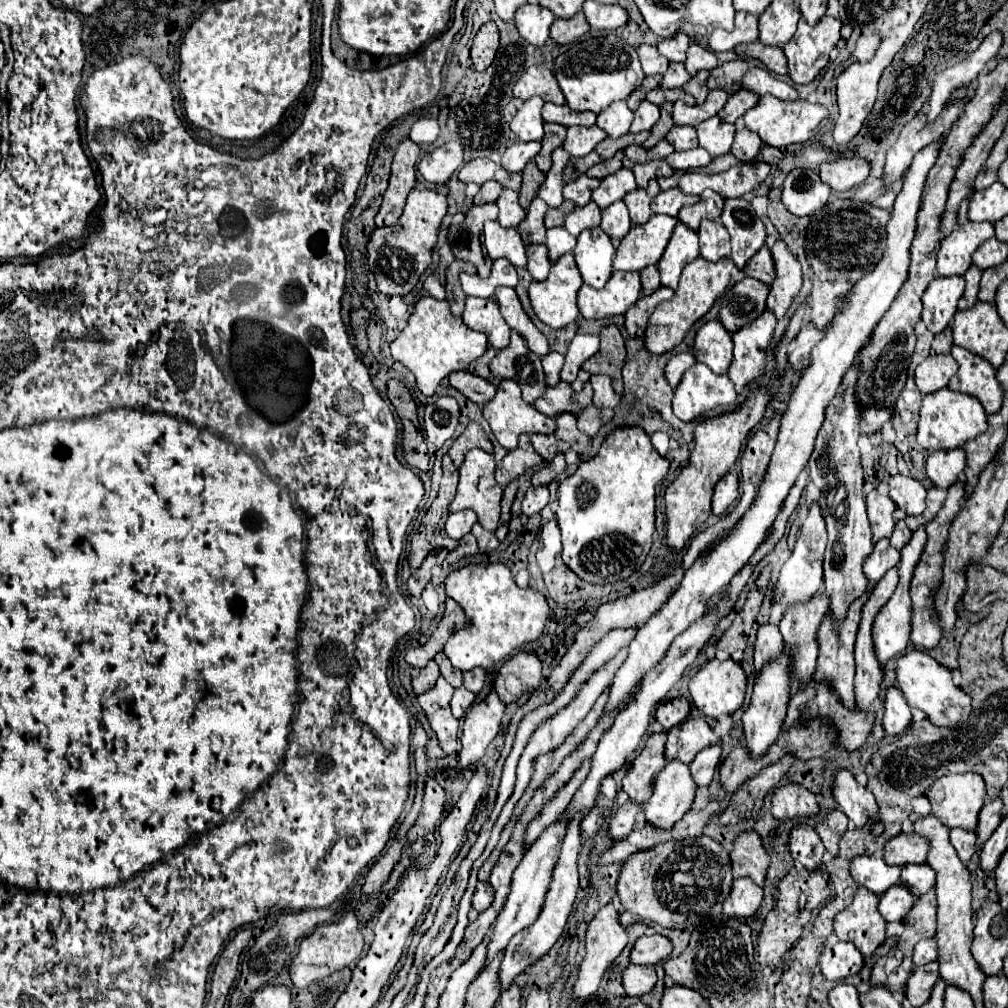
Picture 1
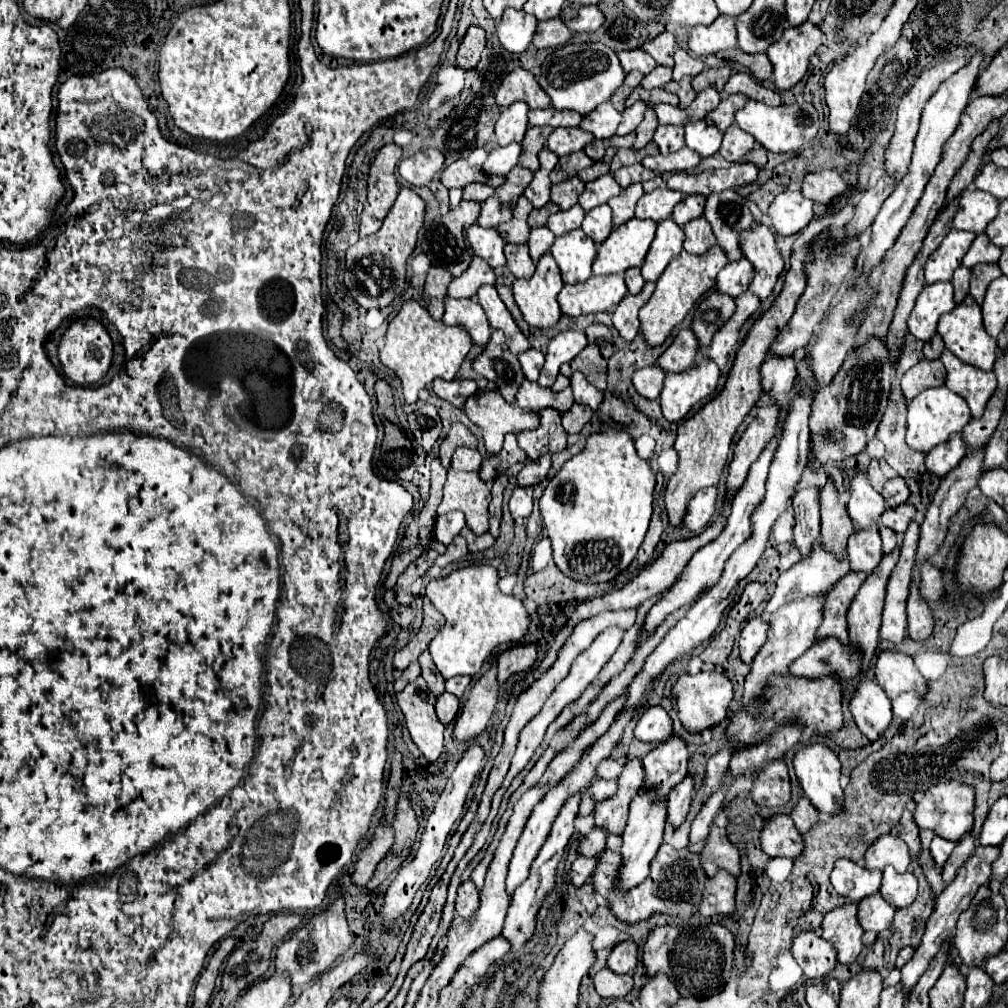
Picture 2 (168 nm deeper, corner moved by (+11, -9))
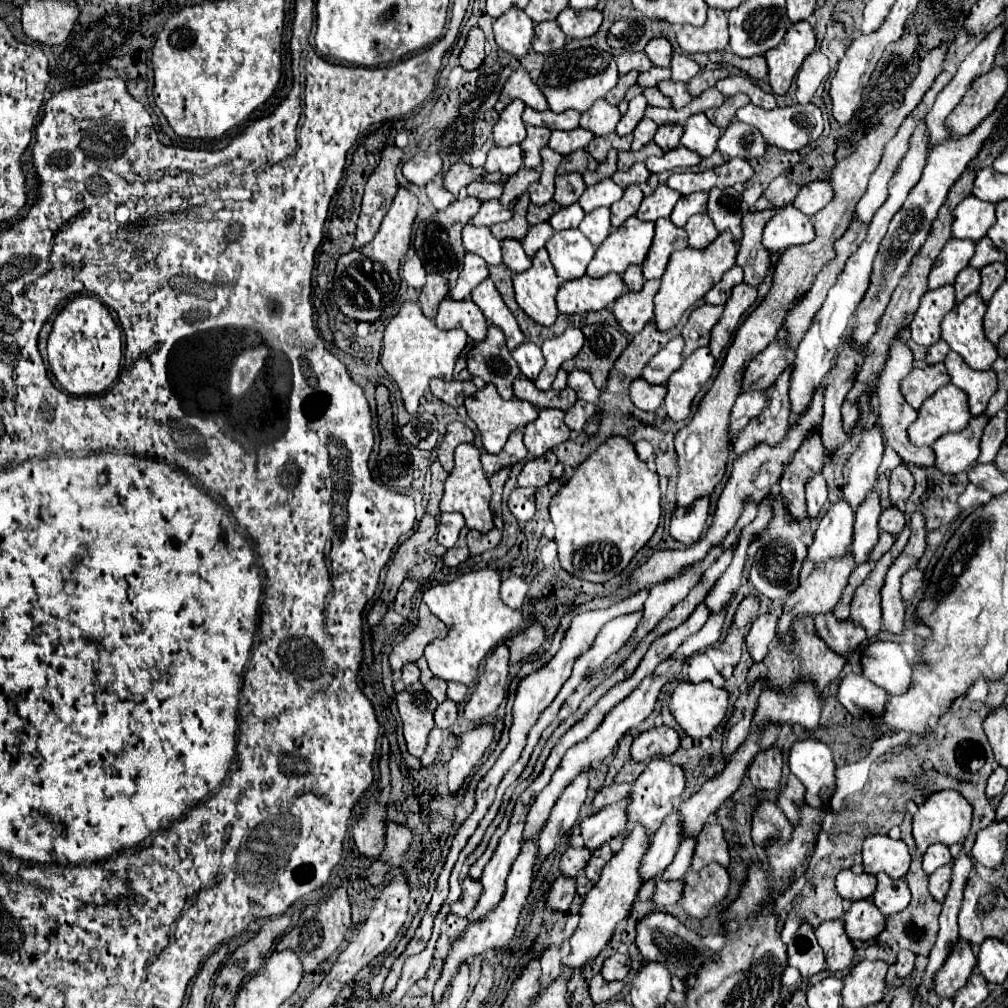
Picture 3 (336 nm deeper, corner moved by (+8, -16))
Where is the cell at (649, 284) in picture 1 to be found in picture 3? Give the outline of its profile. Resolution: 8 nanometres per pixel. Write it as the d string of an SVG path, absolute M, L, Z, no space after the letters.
M629 266L629 268L625 270L625 274L623 274L623 280L625 280L625 286L627 286L629 290L633 290L633 292L641 290L641 286L643 286L643 282L645 282L639 266Z

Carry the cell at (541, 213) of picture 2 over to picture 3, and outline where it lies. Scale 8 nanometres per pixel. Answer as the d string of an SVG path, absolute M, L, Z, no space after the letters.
M547 202L543 206L537 206L537 204L531 204L529 206L529 214L527 214L527 222L533 226L533 224L539 224L539 222L545 222L551 218L553 212L559 210L559 204L557 202Z

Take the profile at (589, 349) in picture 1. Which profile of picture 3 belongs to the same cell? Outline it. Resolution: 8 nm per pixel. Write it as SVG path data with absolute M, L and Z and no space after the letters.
M567 328L561 336L547 338L541 346L543 356L545 356L545 366L539 372L537 380L533 380L533 384L539 390L549 390L561 364L565 360L575 358L577 352L581 350L581 346L583 346L583 332L579 328Z

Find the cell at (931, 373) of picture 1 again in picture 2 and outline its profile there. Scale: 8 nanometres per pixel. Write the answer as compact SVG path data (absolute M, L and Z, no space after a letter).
M918 361L912 369L908 369L902 377L902 393L904 397L910 401L914 399L918 393L932 389L932 387L940 387L944 385L944 377L946 377L946 369L942 365L942 361Z

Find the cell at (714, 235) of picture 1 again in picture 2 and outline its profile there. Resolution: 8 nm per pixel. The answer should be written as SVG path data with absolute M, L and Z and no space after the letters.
M698 217L694 221L688 221L684 225L686 241L684 241L684 251L692 255L702 255L708 253L716 245L716 237L710 229L710 223L704 217Z

